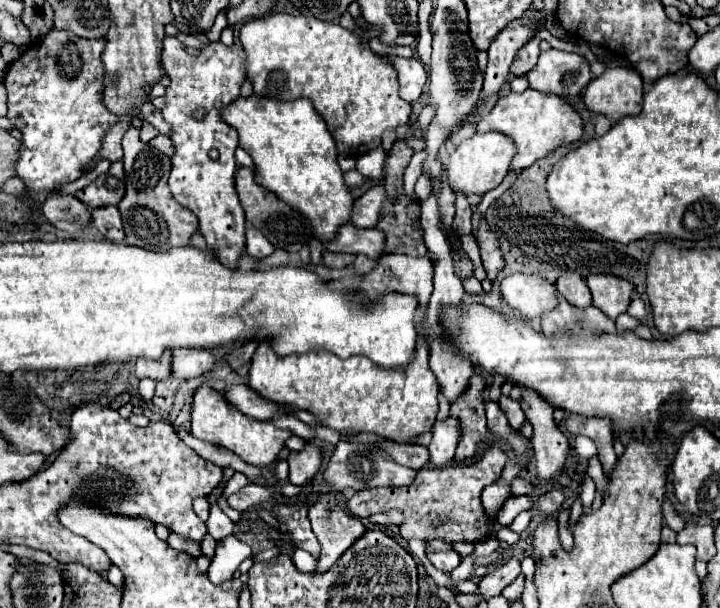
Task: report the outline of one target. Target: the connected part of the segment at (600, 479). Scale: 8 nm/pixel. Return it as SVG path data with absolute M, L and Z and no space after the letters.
M591 457L589 459L589 467L587 467L587 473L595 479L597 483L597 489L605 495L605 489L607 489L607 481L605 481L605 475L603 475L603 467L599 463L599 457Z

